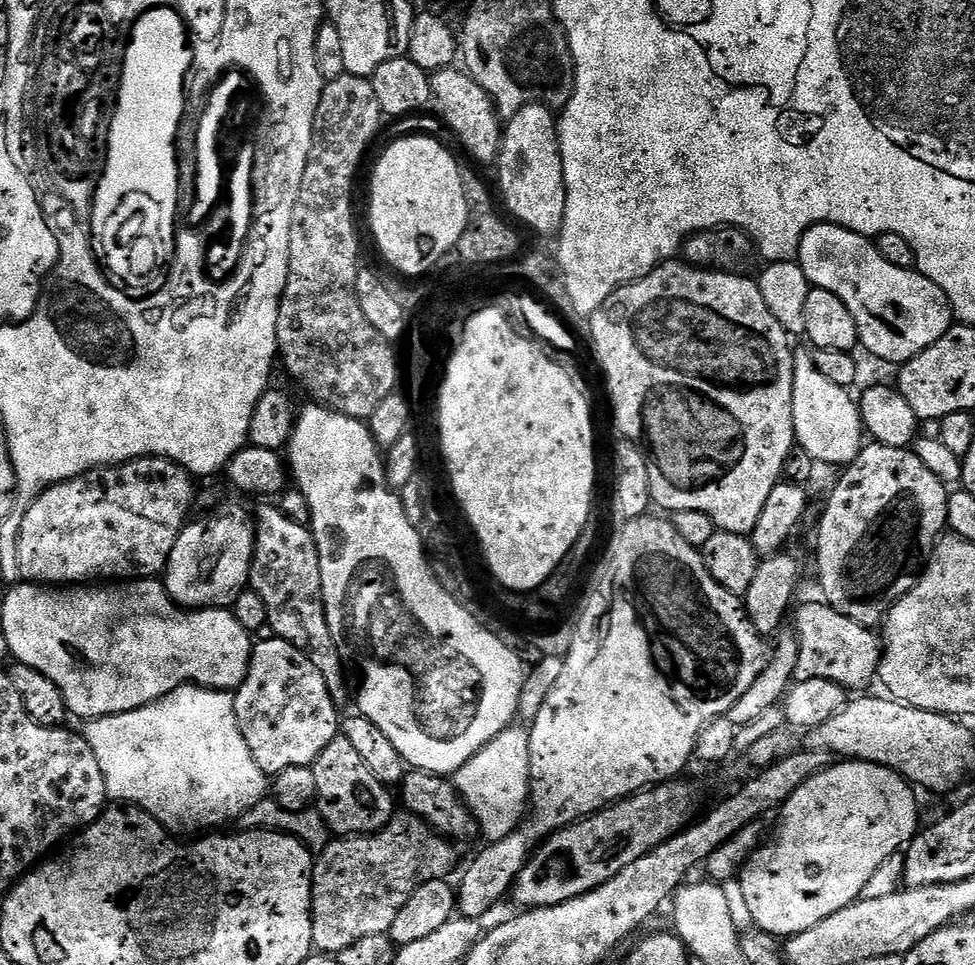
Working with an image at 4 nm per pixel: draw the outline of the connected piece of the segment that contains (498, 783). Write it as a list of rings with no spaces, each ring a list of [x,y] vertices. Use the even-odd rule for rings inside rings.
[[[513,726],[495,736],[474,758],[466,762],[466,766],[454,773],[454,783],[457,792],[464,797],[468,811],[476,818],[477,825],[489,828],[495,834],[507,834],[525,819],[526,809],[530,804],[530,789],[532,775],[530,774],[529,731]]]

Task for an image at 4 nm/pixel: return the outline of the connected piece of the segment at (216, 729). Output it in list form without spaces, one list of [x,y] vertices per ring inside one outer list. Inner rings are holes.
[[[184,684],[144,708],[87,721],[82,735],[90,750],[94,750],[98,766],[102,766],[109,797],[149,812],[169,830],[212,830],[215,824],[224,824],[227,820],[239,821],[245,812],[269,795],[270,780],[258,762],[254,762],[254,754],[250,754],[246,738],[242,738],[238,714],[234,710],[235,701],[232,692]]]

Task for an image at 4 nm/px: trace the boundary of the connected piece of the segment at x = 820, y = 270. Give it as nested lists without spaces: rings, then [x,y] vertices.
[[[815,224],[804,232],[798,262],[811,287],[830,290],[830,294],[838,294],[838,298],[846,302],[846,310],[854,314],[862,348],[888,364],[899,366],[906,363],[910,358],[922,354],[922,350],[934,346],[942,334],[952,329],[954,317],[946,294],[942,294],[942,290],[938,290],[930,278],[915,268],[893,266],[891,262],[886,262],[886,258],[882,258],[875,243],[867,236],[859,236],[837,224]]]

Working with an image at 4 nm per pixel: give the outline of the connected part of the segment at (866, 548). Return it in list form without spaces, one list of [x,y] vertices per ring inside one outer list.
[[[868,442],[861,447],[859,454],[852,460],[852,463],[843,469],[840,481],[832,488],[832,493],[828,496],[828,501],[824,504],[824,513],[820,516],[820,529],[816,532],[816,572],[820,575],[820,588],[824,591],[823,599],[838,614],[846,614],[846,618],[854,618],[862,626],[875,629],[883,625],[888,612],[896,605],[897,600],[912,587],[913,583],[920,579],[942,533],[945,531],[948,522],[948,497],[949,489],[944,487],[934,474],[930,474],[930,469],[924,465],[922,458],[918,458],[911,447],[895,448],[875,442]]]

